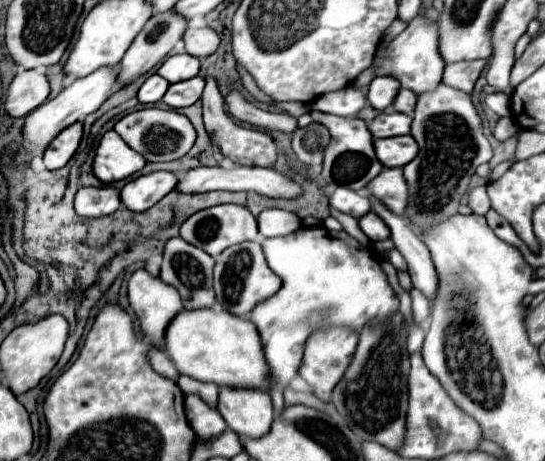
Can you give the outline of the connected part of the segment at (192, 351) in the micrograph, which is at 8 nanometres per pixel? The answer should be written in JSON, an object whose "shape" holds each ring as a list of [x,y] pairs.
{"shape":[[[201,308],[199,312],[179,312],[167,328],[165,350],[181,374],[199,382],[269,392],[269,364],[255,324],[239,316],[229,316],[225,310],[213,312],[211,308]]]}

